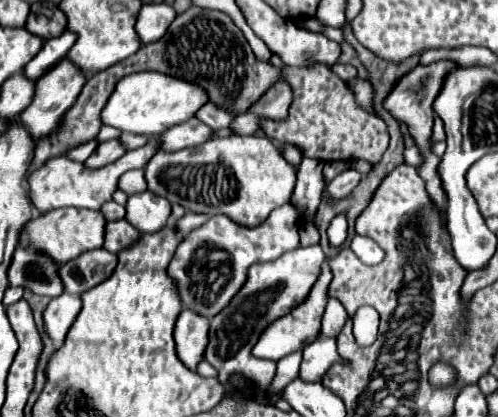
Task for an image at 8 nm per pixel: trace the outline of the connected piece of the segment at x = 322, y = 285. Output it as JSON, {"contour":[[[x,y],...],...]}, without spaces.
{"contour":[[[327,258],[325,262],[321,264],[321,274],[315,282],[315,286],[311,288],[307,300],[303,300],[299,306],[295,306],[289,314],[277,318],[275,322],[271,322],[263,334],[259,336],[259,342],[255,344],[253,352],[255,356],[259,358],[267,358],[267,360],[281,360],[283,356],[299,350],[301,346],[305,346],[307,342],[315,340],[315,336],[319,334],[321,330],[321,316],[323,316],[323,310],[325,310],[325,304],[327,304],[327,292],[329,292],[329,282],[331,282],[331,270],[329,270],[329,264],[327,264]]]}

